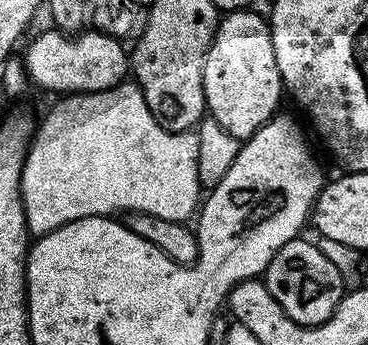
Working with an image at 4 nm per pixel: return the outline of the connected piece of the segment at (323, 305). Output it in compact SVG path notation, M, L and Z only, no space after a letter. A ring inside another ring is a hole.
M297 239L286 243L274 255L268 268L262 274L262 280L270 295L278 299L282 311L299 325L317 325L326 323L338 307L346 292L346 278L322 255L319 244L314 240Z

